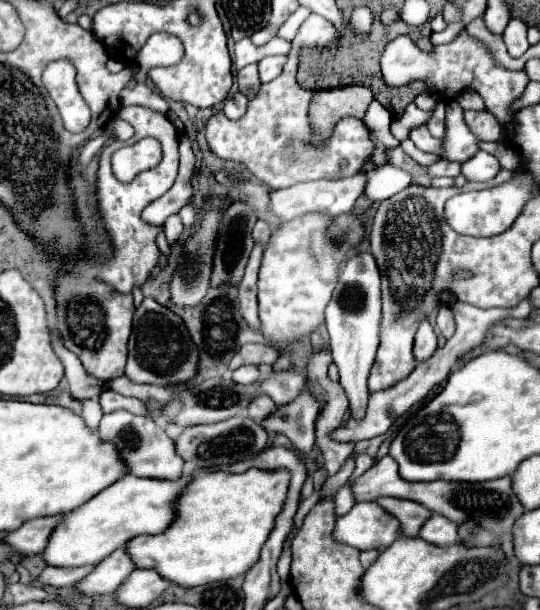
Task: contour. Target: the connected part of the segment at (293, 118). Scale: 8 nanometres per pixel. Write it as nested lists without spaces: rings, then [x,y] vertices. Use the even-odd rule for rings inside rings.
[[[292,52],[280,77],[270,83],[264,83],[254,99],[248,101],[244,117],[230,121],[222,111],[214,113],[205,126],[206,141],[212,153],[220,159],[230,159],[244,163],[250,173],[268,185],[270,189],[286,189],[302,181],[316,179],[344,179],[364,171],[364,163],[374,151],[374,143],[368,137],[368,129],[362,119],[342,117],[332,135],[322,143],[312,143],[312,131],[308,121],[308,105],[314,89],[302,89],[296,81],[299,65],[299,53]]]

